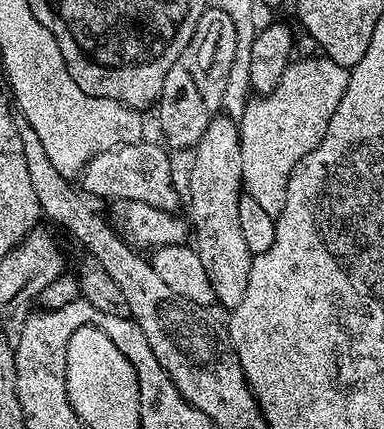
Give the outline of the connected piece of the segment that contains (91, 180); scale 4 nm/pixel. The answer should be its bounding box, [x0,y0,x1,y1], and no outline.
[79,140,179,211]

